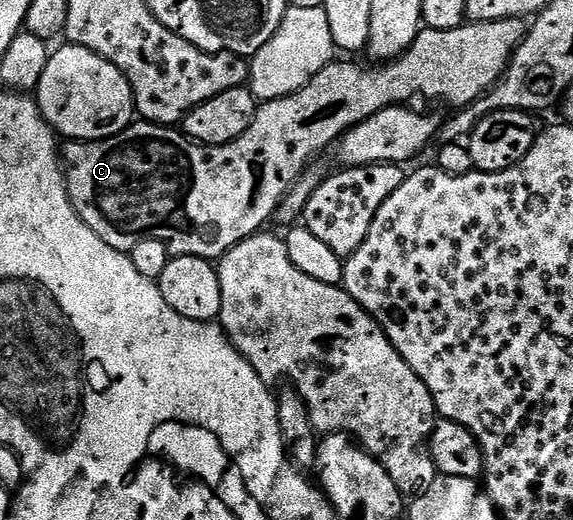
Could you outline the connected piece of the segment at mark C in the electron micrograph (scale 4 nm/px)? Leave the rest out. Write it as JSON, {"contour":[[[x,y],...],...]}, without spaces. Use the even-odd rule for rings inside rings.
{"contour":[[[510,17],[509,19],[501,19],[500,21],[471,21],[464,23],[461,27],[457,27],[453,31],[437,31],[436,29],[422,28],[417,35],[417,39],[413,44],[400,55],[396,61],[388,61],[380,64],[375,69],[362,69],[359,65],[354,65],[354,60],[343,59],[347,61],[332,60],[330,65],[324,67],[321,71],[317,71],[317,75],[313,75],[313,79],[309,79],[309,83],[305,83],[305,87],[301,87],[296,93],[290,93],[284,97],[278,97],[275,101],[262,102],[256,108],[253,123],[249,123],[241,136],[233,139],[224,145],[200,145],[198,141],[191,140],[186,133],[175,127],[165,125],[152,125],[151,122],[142,119],[136,120],[125,131],[121,131],[117,135],[113,135],[109,139],[101,139],[100,141],[72,141],[68,140],[62,146],[61,156],[65,166],[67,175],[67,194],[71,197],[73,207],[79,213],[80,219],[85,222],[90,229],[101,239],[105,239],[105,243],[109,243],[109,247],[114,249],[122,249],[129,251],[133,247],[137,247],[137,243],[141,243],[141,239],[161,239],[167,244],[168,249],[177,257],[204,257],[206,261],[215,263],[237,243],[241,243],[246,237],[253,237],[256,233],[264,228],[263,225],[272,216],[273,218],[279,212],[279,205],[287,198],[287,193],[294,186],[296,181],[308,172],[311,160],[318,155],[322,149],[327,149],[336,144],[342,138],[344,133],[350,131],[355,125],[368,121],[373,115],[377,115],[383,109],[388,109],[394,105],[406,106],[411,103],[414,97],[428,97],[431,101],[448,101],[454,107],[466,107],[473,102],[479,100],[480,97],[491,92],[495,88],[495,84],[499,82],[503,72],[507,70],[507,65],[514,55],[515,49],[527,36],[528,26],[522,17]]]}

